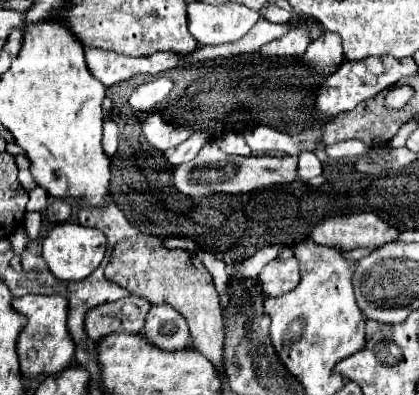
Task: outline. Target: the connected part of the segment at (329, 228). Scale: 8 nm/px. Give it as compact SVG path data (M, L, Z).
M369 212L325 218L311 230L311 240L317 244L331 244L343 250L381 246L395 240L399 232Z

